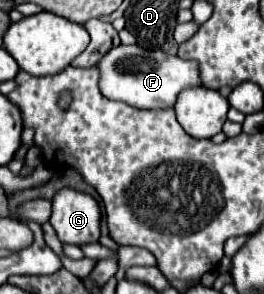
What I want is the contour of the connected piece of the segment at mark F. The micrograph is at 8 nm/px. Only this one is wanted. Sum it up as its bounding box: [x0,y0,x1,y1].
[99,44,201,108]

